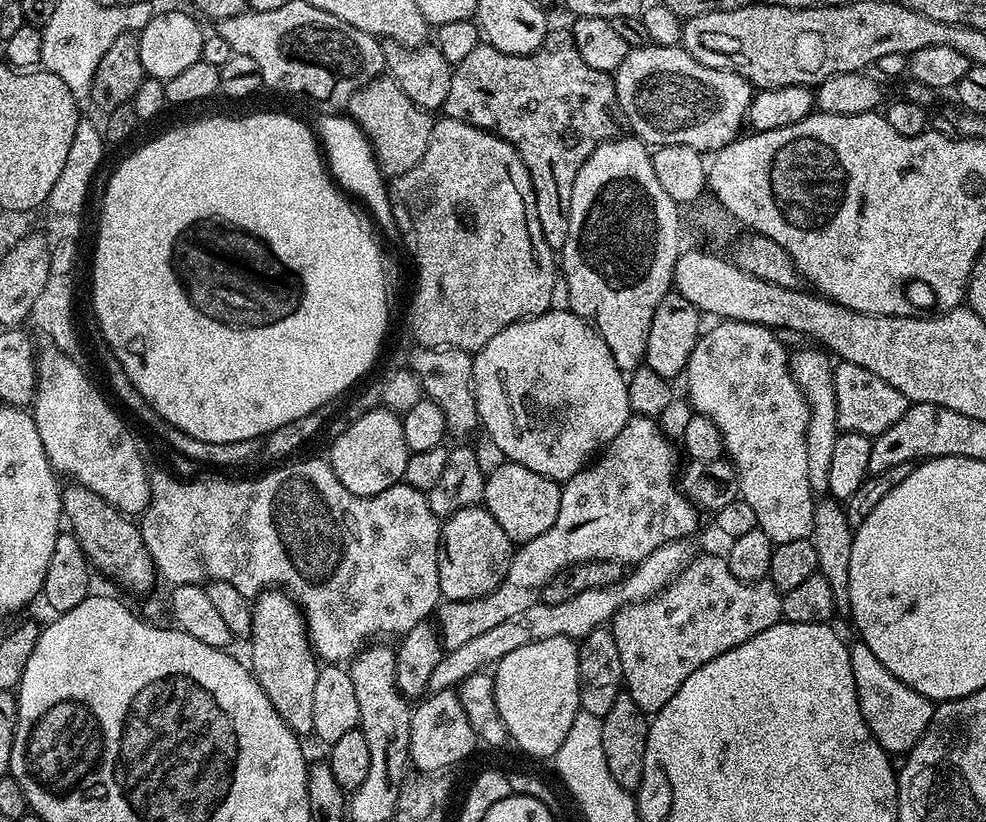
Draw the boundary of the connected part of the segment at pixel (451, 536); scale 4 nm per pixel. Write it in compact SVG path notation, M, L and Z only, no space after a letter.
M481 505L447 517L440 530L439 588L447 600L472 600L492 593L505 577L514 551L513 541L498 520Z

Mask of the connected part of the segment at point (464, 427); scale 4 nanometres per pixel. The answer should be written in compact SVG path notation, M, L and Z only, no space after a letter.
M411 345L405 361L409 371L419 378L421 391L427 399L441 406L446 416L446 426L454 437L468 436L480 424L477 413L476 396L472 390L472 356L460 348L428 348L424 345Z

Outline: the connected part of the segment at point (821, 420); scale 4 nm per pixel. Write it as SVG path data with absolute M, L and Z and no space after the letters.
M819 347L800 348L790 356L792 377L802 390L810 409L810 422L807 424L806 462L809 465L809 481L830 480L831 455L839 436L837 426L838 406L834 398L834 364L827 351Z

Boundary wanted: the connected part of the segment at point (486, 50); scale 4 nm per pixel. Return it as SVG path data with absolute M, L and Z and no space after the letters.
M568 30L549 31L542 46L525 56L502 54L487 42L474 46L474 50L470 50L470 54L452 69L450 94L446 94L442 112L447 119L473 124L475 128L504 137L506 142L516 147L516 153L522 158L536 191L542 238L546 238L553 250L564 248L570 234L570 194L574 194L574 178L578 178L578 170L582 170L586 158L590 158L599 144L617 139L623 133L620 131L625 131L626 128L620 105L616 102L613 73L586 66L582 54L578 54L578 46L574 46L572 33Z

